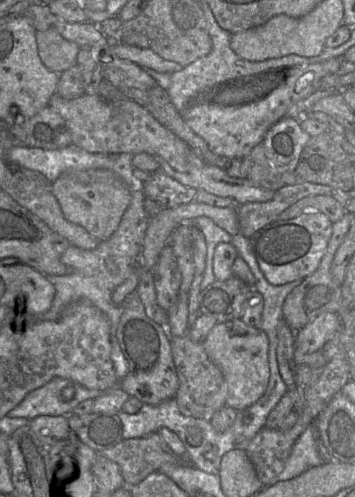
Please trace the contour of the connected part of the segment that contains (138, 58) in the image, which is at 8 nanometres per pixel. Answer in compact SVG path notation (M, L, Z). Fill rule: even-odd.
M110 42L113 53L119 58L129 60L142 68L148 68L159 73L178 72L182 65L165 60L151 49L140 48L122 42Z

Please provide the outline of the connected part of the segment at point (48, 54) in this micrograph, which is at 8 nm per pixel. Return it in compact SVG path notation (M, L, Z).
M55 29L36 32L38 54L43 64L51 71L58 74L77 64L77 56L80 47L63 38Z

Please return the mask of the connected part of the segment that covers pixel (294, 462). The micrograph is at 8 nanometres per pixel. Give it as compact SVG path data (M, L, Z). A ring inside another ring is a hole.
M313 422L294 443L284 469L277 476L276 481L292 479L309 468L323 463L318 450L318 435Z

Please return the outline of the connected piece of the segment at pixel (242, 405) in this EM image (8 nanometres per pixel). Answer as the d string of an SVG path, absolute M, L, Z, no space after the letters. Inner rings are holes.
M240 319L217 323L208 333L203 346L208 358L220 369L227 385L226 405L245 410L264 394L269 380L267 335Z

